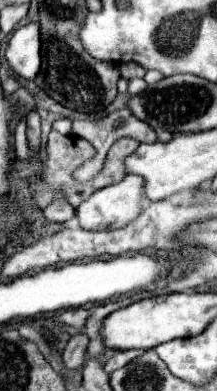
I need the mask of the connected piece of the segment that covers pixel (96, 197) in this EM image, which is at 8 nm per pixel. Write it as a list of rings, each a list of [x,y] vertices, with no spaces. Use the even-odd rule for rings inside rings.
[[[128,174],[122,182],[102,188],[94,192],[86,202],[82,202],[76,208],[76,218],[78,218],[78,224],[86,230],[110,230],[114,222],[118,222],[118,228],[122,228],[128,222],[132,222],[148,204],[150,202],[146,200],[146,196],[142,196],[142,178]]]

